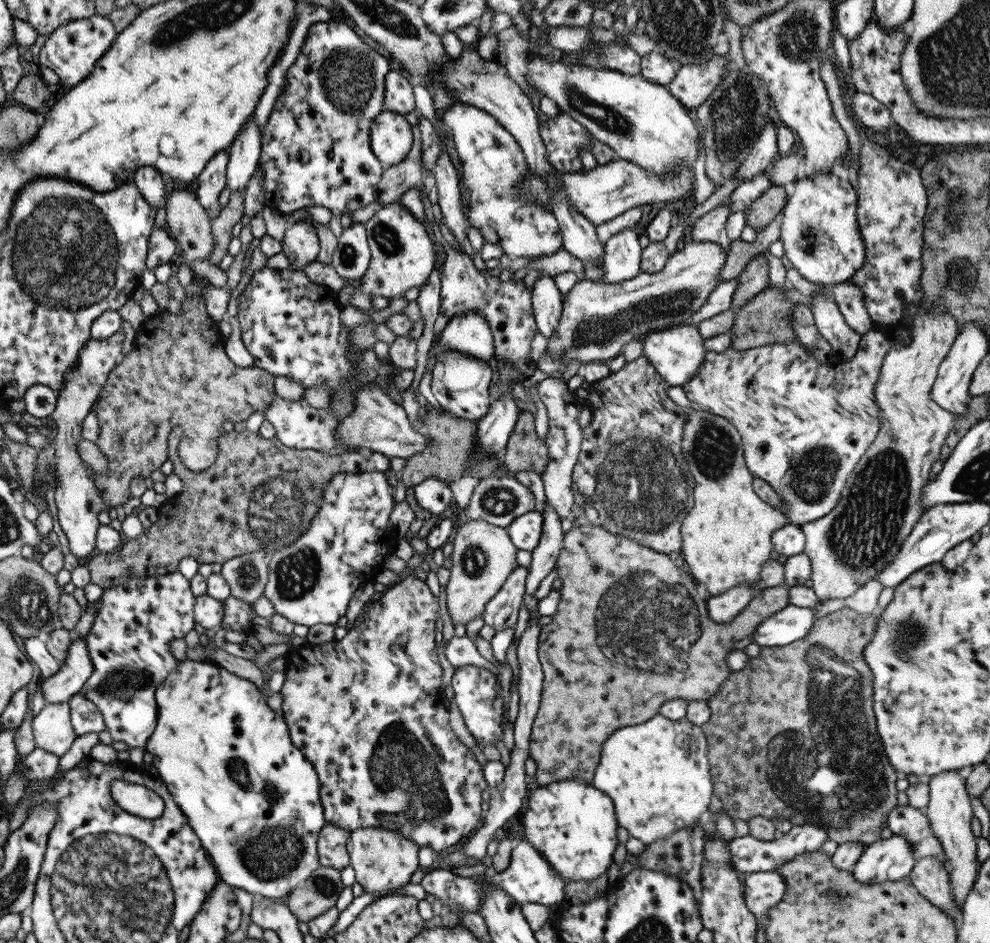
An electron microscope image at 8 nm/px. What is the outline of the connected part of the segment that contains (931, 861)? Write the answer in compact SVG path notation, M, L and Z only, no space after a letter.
M922 858L915 862L909 878L914 888L928 898L936 908L944 910L957 926L960 926L961 910L952 893L950 893L950 881L947 868L936 858Z

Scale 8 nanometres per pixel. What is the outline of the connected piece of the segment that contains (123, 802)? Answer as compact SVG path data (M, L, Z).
M117 783L111 786L114 801L134 817L155 819L162 816L165 802L156 792L136 785Z

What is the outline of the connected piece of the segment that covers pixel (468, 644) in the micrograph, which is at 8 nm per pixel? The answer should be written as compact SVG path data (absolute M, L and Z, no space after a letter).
M454 636L446 648L444 648L444 654L446 655L446 660L452 664L454 668L462 668L462 666L476 666L476 667L486 667L490 669L498 681L500 681L499 676L500 672L496 666L490 661L486 661L475 648L472 640L467 636Z

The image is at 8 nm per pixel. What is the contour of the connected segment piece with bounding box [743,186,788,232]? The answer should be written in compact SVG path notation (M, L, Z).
M782 186L770 187L760 198L757 198L744 211L748 226L757 232L764 230L772 220L779 218L778 214L786 205L788 194Z

